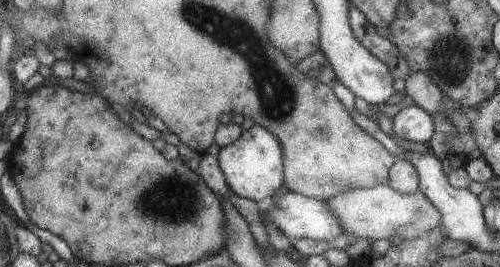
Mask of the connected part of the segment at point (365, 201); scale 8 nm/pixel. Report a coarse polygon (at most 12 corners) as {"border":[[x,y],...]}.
{"border":[[388,183],[326,203],[353,238],[419,237],[441,213]]}

